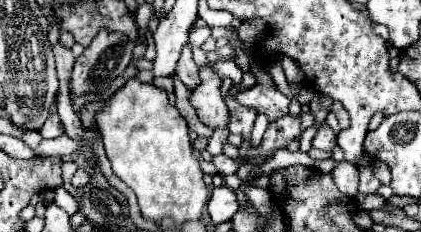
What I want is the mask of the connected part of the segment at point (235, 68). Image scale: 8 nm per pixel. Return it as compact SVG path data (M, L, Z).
M224 60L224 62L220 62L220 64L216 66L216 70L218 70L222 76L232 78L232 84L234 84L234 86L238 86L238 84L242 82L244 72L242 72L242 68L240 68L234 60Z

